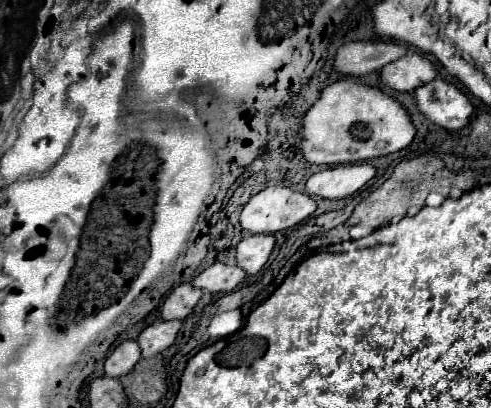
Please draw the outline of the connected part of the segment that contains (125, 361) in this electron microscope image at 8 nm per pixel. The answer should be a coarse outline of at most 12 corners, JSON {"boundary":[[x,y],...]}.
{"boundary":[[135,340],[117,346],[105,360],[105,374],[121,378],[141,360]]}

